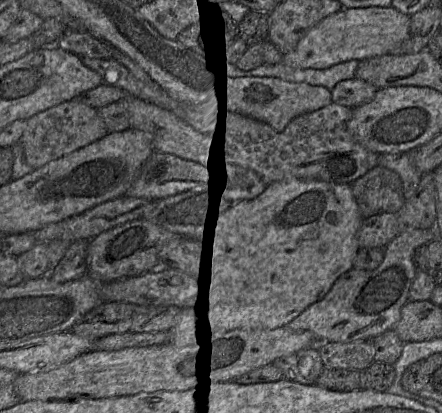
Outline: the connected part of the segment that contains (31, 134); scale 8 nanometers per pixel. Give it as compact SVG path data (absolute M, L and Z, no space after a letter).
M74 99L39 112L26 120L22 136L12 146L14 155L12 180L19 179L52 160L85 147L107 133L95 108Z

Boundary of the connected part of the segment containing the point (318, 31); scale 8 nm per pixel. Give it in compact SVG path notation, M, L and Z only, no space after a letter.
M394 7L342 8L325 18L292 52L283 55L282 63L301 69L326 69L350 60L391 54L409 37L410 16Z

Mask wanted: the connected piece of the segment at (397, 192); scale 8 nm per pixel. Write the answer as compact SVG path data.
M381 166L372 168L350 185L363 219L382 213L397 213L406 201L400 176Z

